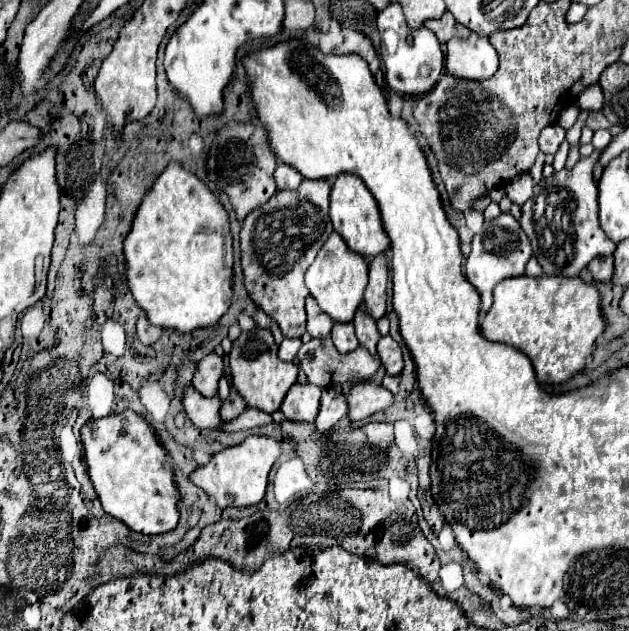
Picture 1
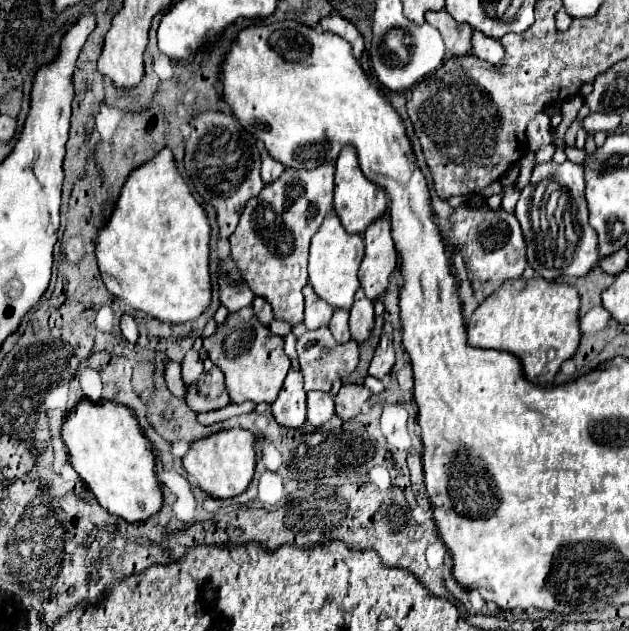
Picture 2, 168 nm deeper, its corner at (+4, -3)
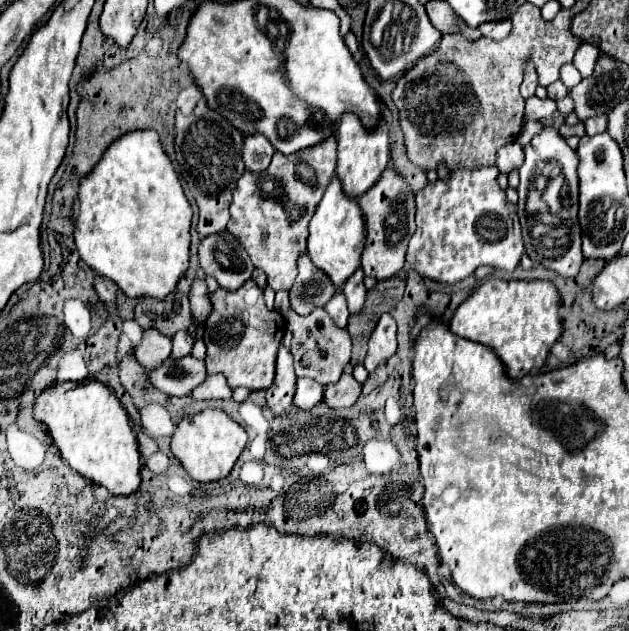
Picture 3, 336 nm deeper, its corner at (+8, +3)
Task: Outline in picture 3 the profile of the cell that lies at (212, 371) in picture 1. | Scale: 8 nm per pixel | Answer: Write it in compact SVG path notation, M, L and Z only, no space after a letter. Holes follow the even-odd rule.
M178 332L172 338L172 358L180 360L184 356L192 354L192 346L194 346L194 338L188 332Z

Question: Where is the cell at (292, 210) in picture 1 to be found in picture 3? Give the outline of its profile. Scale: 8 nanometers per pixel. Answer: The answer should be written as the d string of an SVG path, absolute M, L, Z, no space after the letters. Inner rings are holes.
M330 136L322 144L316 144L316 148L306 148L304 152L294 152L290 156L284 156L280 152L274 154L270 166L264 172L244 172L244 176L238 180L234 200L230 206L230 224L228 232L242 244L242 248L248 252L252 264L258 270L264 270L268 276L268 286L278 290L290 290L296 280L296 262L298 256L306 252L306 240L308 240L308 224L314 216L314 210L318 202L322 200L322 194L326 186L330 184L332 176L336 172L336 138Z

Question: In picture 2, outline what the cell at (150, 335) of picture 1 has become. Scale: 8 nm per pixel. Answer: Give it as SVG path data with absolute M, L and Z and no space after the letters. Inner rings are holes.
M122 314L122 318L120 318L120 330L122 330L122 336L128 342L136 342L138 340L138 324L136 324L136 320L130 314Z

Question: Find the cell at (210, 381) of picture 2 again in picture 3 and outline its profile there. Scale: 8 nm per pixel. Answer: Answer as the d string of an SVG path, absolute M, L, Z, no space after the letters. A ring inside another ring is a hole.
M188 356L182 360L168 358L168 364L150 372L152 384L160 392L176 398L190 396L192 390L200 386L206 378L208 378L208 372L206 372L204 360L196 360L194 356Z

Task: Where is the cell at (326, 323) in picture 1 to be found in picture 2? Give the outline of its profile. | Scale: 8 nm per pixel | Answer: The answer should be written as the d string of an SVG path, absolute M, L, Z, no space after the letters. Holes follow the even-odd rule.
M312 284L304 286L304 302L306 302L306 310L304 310L306 328L314 330L314 328L320 328L320 326L328 326L334 310L324 300L316 298L316 292L312 290Z

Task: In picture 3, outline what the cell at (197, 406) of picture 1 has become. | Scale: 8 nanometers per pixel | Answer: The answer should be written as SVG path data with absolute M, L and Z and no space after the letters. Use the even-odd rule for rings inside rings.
M146 330L142 342L134 346L134 352L136 352L136 358L140 358L140 364L144 368L154 370L170 358L172 344L170 344L170 338L166 338L164 334L156 330Z

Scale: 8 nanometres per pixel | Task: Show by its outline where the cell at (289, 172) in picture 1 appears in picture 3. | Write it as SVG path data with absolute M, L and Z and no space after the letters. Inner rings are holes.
M252 134L244 140L244 164L248 170L262 172L264 168L268 168L272 156L274 156L274 148L264 136Z

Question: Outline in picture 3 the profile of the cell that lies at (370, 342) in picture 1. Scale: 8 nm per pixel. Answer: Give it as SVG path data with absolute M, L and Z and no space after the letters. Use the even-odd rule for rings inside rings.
M358 268L348 280L346 280L346 284L344 284L344 288L342 288L342 292L344 292L344 296L346 296L346 300L348 300L348 310L350 310L350 314L358 314L362 308L364 308L364 300L366 300L366 288L364 288L364 274L362 274L362 270Z

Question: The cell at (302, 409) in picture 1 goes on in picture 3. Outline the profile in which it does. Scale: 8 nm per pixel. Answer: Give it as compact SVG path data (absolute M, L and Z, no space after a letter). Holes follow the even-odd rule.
M280 348L276 360L276 378L274 384L266 390L266 402L274 416L284 414L294 400L296 394L296 374L294 374L294 360L288 348Z

